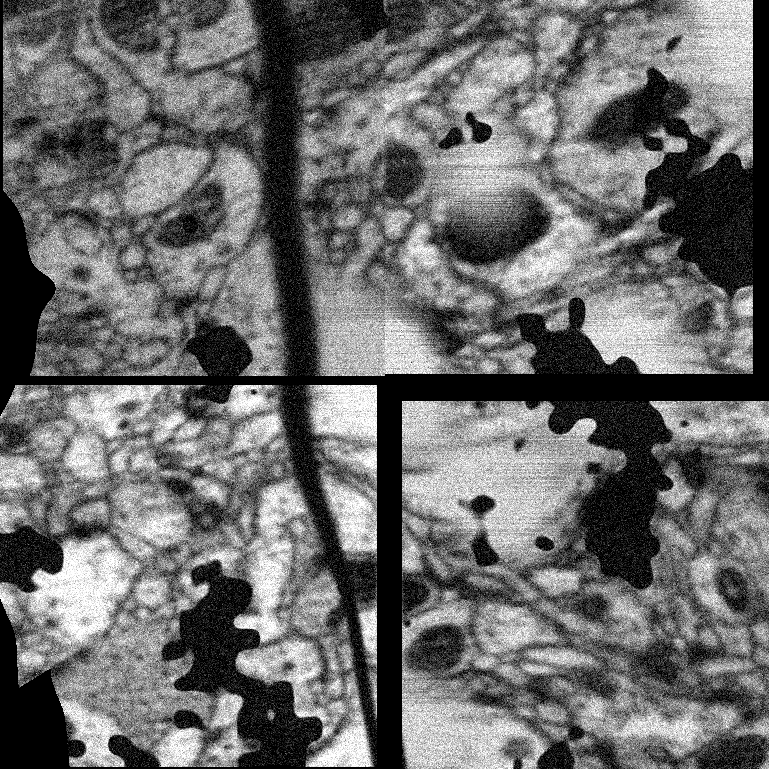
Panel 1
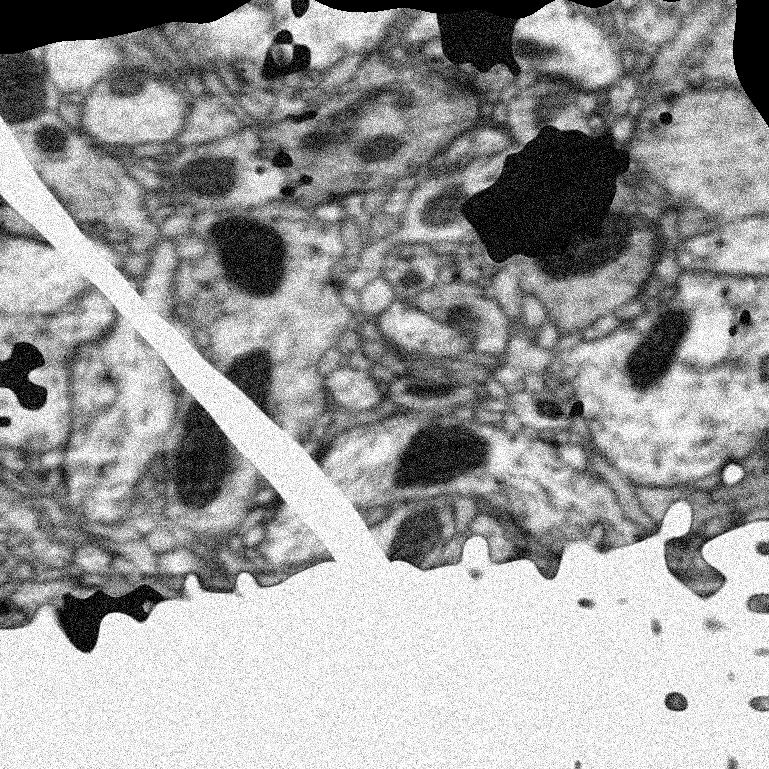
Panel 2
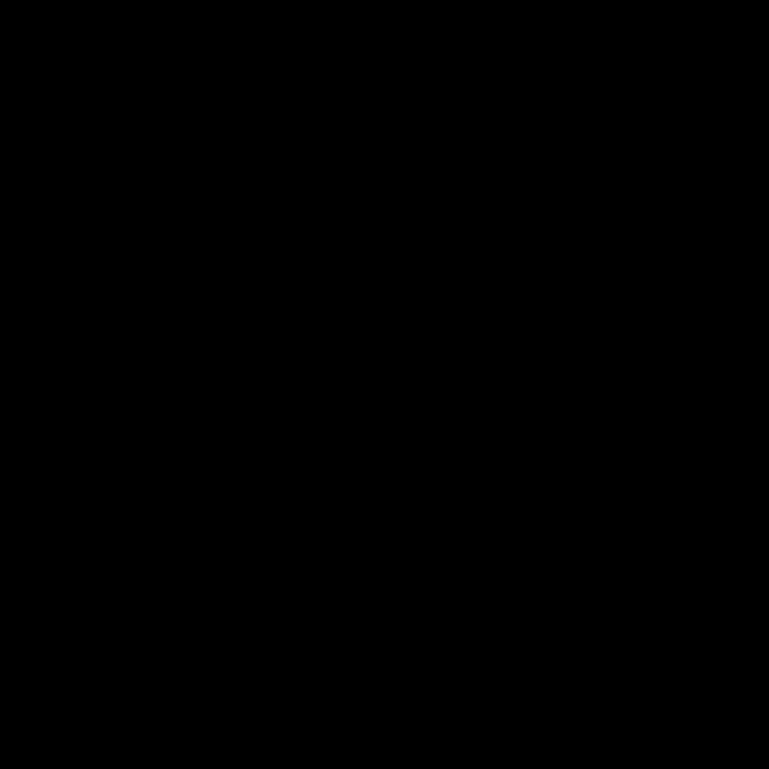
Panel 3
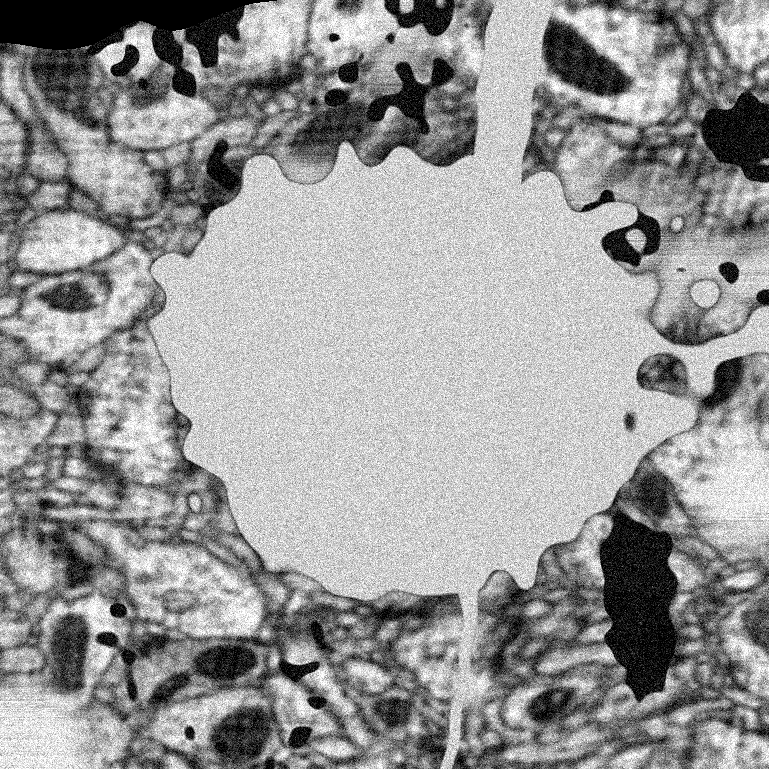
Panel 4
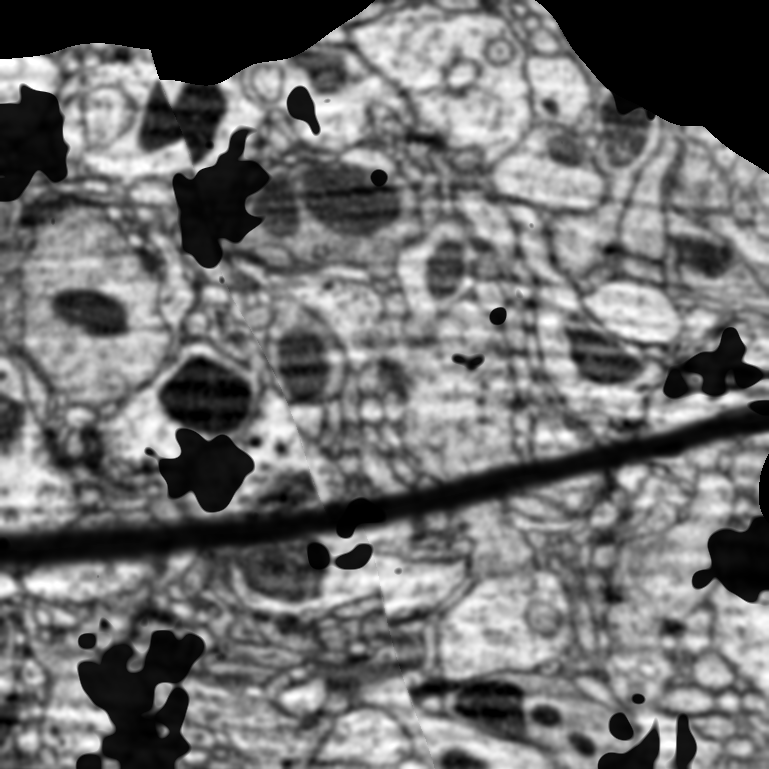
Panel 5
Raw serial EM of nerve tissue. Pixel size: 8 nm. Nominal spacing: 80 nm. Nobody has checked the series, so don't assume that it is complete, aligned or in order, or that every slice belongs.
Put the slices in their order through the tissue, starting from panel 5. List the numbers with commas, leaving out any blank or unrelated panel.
5, 1, 4, 2

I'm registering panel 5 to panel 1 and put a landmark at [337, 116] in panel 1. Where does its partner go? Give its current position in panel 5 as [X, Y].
[355, 293]

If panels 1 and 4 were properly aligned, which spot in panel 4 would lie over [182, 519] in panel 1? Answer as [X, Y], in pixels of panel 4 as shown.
[60, 568]

